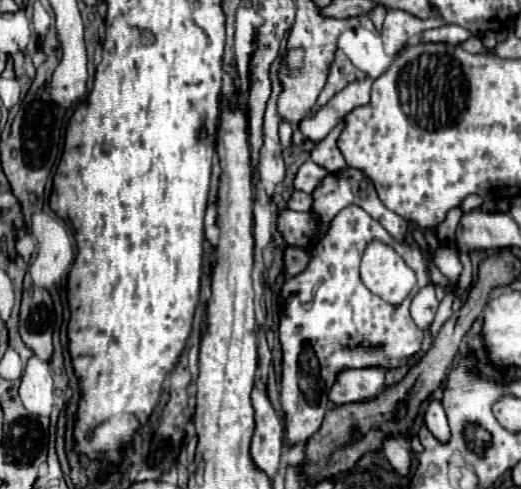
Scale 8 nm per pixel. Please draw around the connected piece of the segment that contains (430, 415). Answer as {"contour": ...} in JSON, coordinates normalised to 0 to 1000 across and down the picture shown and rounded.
{"contour":[[[823,818],[812,859],[816,859],[816,871],[827,879],[827,888],[831,888],[839,900],[850,900],[850,904],[862,900],[858,851],[854,851],[854,838],[850,838],[850,830],[846,830],[843,818]]]}

